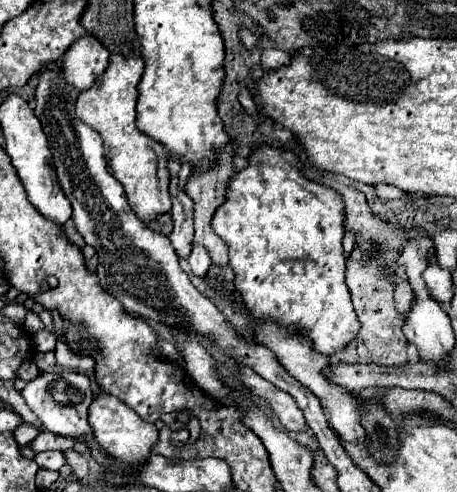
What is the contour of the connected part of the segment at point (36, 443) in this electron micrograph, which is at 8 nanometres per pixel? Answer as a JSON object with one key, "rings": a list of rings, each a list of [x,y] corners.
{"rings":[[[42,430],[30,444],[28,444],[30,450],[34,452],[42,452],[42,450],[78,450],[78,452],[86,452],[86,444],[80,442],[80,440],[74,440],[74,438],[66,438],[66,436],[58,436],[58,434],[52,434],[48,430]]]}

